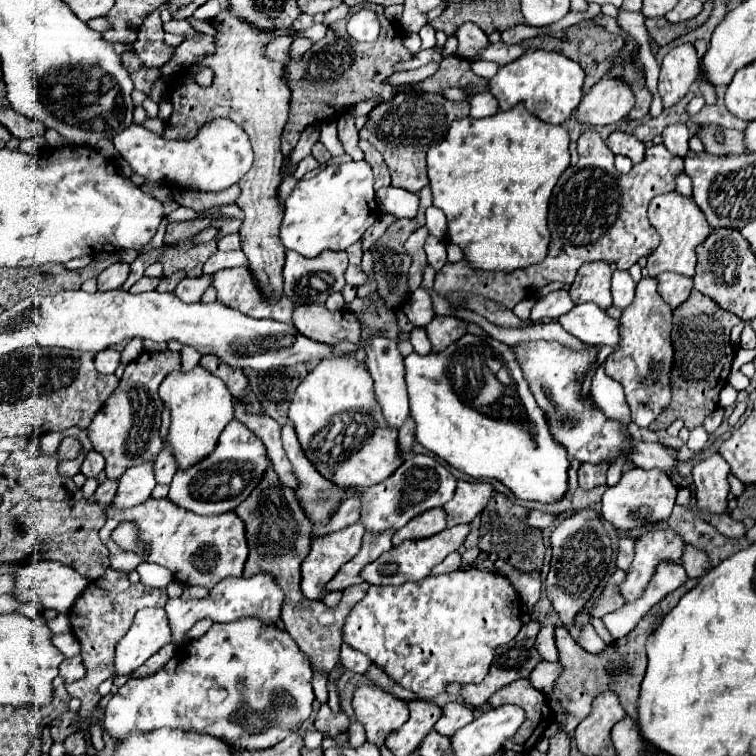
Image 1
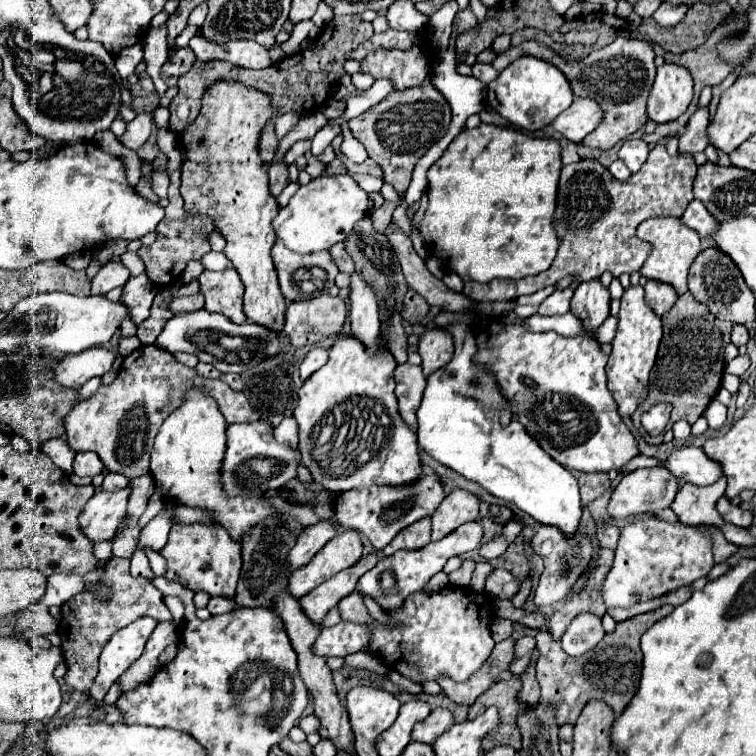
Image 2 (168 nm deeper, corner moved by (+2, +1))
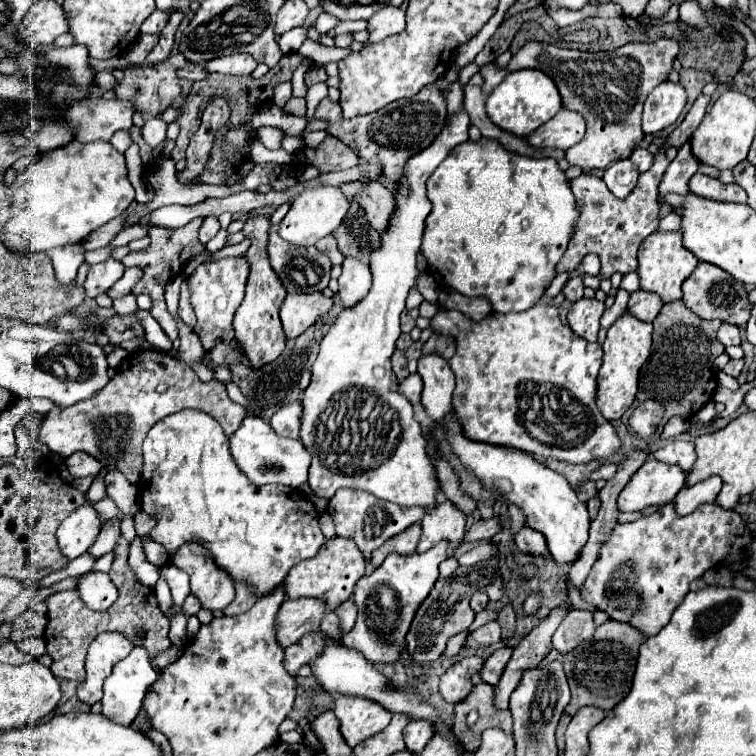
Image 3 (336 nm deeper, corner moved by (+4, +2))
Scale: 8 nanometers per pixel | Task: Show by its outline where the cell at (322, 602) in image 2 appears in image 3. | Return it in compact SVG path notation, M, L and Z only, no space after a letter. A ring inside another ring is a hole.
M285 600L277 616L277 640L283 648L295 644L307 632L315 632L327 612L327 604L321 600Z

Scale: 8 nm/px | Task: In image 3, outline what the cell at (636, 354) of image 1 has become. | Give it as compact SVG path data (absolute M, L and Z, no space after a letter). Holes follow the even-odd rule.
M625 310L607 332L607 340L603 342L603 364L597 378L597 406L607 420L621 418L635 400L639 370L651 352L651 330L653 326L649 322L637 320L629 310Z

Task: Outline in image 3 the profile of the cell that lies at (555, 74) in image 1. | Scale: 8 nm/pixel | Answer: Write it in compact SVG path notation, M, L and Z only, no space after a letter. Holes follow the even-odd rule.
M525 68L505 76L505 80L489 94L487 98L487 114L489 118L503 130L513 132L517 136L529 136L541 124L551 120L561 110L561 94L557 86L545 76L541 70Z

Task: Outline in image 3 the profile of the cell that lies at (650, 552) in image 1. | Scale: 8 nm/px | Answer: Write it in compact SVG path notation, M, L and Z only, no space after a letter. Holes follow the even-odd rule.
M673 504L661 506L659 512L643 516L629 524L617 524L613 536L603 544L599 560L593 564L583 588L581 598L593 602L599 610L607 612L609 618L619 622L629 622L639 628L645 636L657 634L671 618L675 608L683 602L689 592L689 584L701 578L709 566L717 566L729 554L747 554L745 548L751 542L743 520L735 510L725 510L717 504L703 504L689 516L677 516Z

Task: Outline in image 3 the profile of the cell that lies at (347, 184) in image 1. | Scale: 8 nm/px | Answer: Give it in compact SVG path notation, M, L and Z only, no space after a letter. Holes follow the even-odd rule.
M319 186L313 190L305 190L293 204L291 210L287 212L287 216L279 222L279 236L291 244L297 246L313 246L317 244L317 240L333 234L339 224L343 222L343 218L347 216L351 204L347 200L347 196L341 192L341 188L333 188L333 186Z

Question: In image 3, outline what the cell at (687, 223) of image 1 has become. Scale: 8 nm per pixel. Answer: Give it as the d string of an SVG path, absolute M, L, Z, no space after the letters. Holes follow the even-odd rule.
M653 232L651 236L645 238L645 242L639 248L639 270L637 270L637 274L641 280L641 288L645 288L647 292L659 294L665 302L679 300L683 296L681 284L695 270L697 262L699 260L693 256L693 252L689 252L683 246L679 232Z

